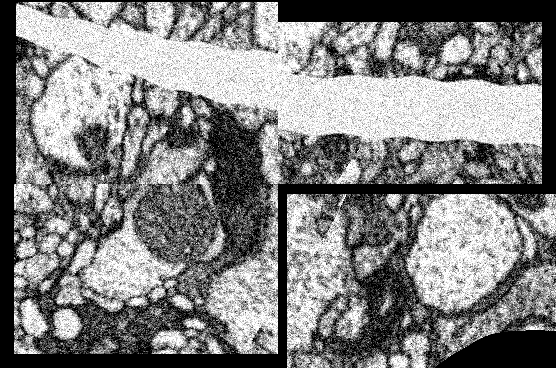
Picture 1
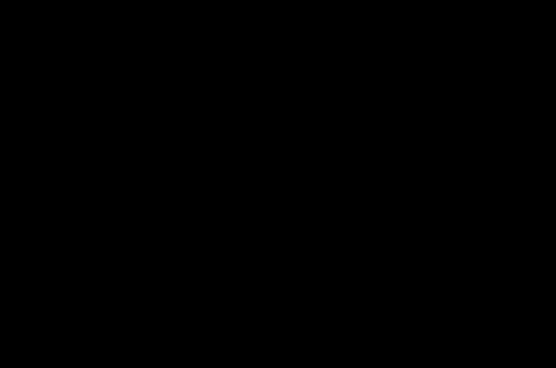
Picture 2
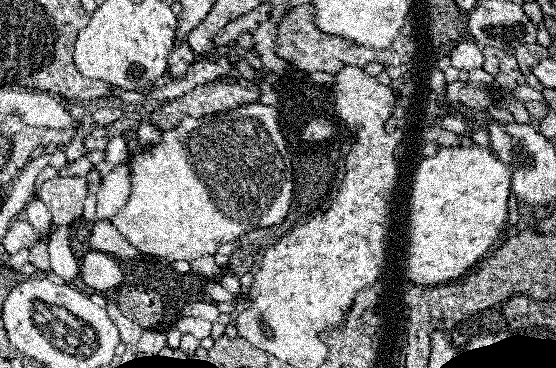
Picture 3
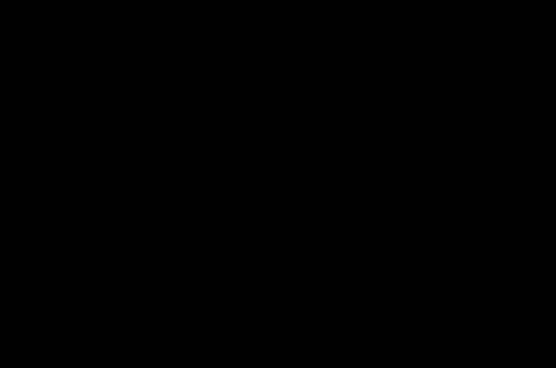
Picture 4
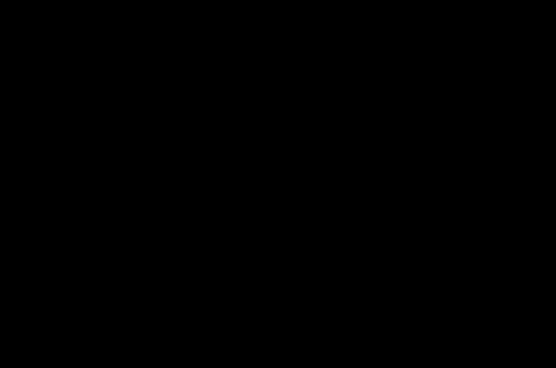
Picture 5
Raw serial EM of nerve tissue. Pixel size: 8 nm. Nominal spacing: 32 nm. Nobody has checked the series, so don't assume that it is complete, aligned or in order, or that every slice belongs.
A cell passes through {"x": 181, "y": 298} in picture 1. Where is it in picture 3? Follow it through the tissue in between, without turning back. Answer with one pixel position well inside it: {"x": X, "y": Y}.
{"x": 230, "y": 282}

